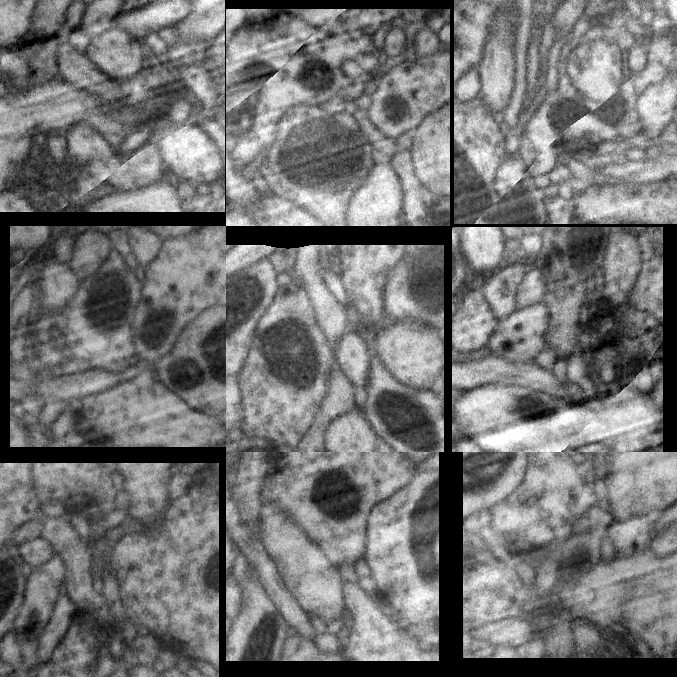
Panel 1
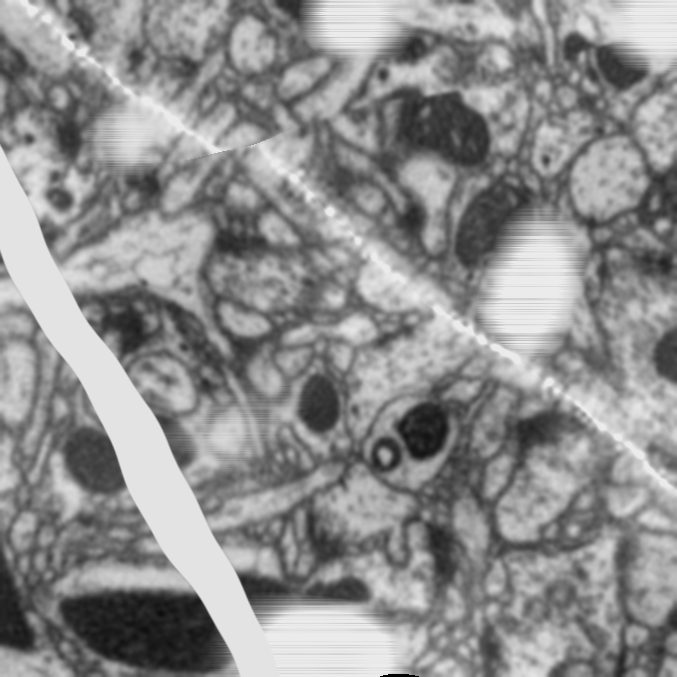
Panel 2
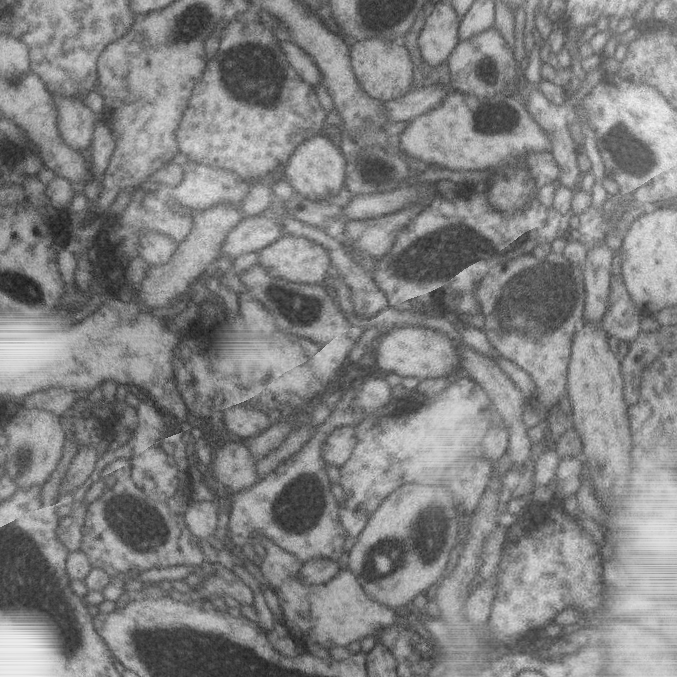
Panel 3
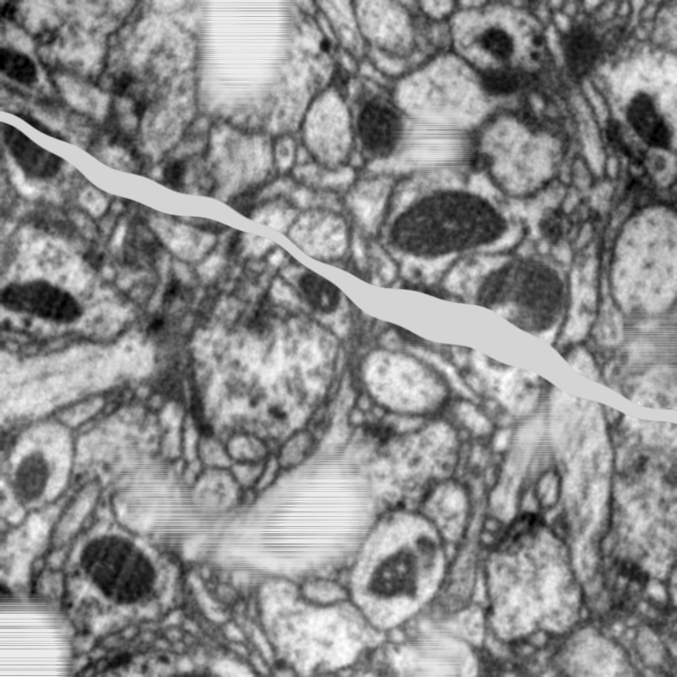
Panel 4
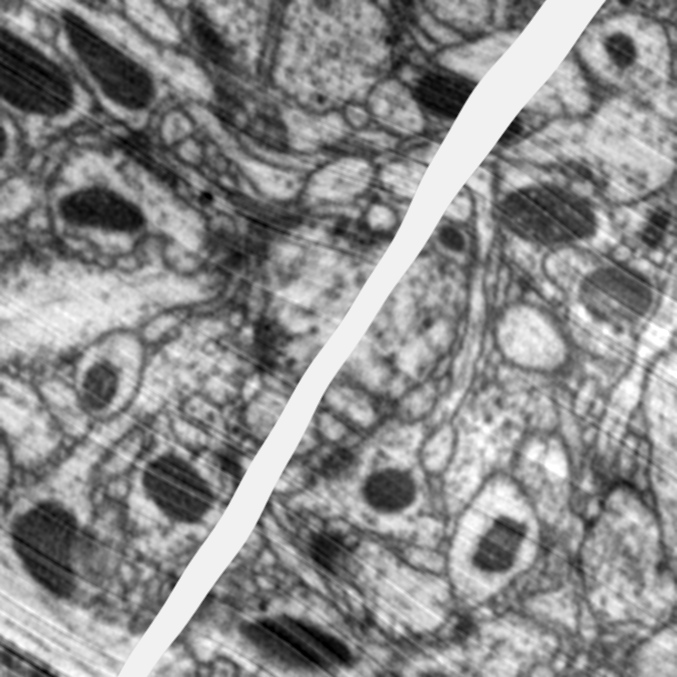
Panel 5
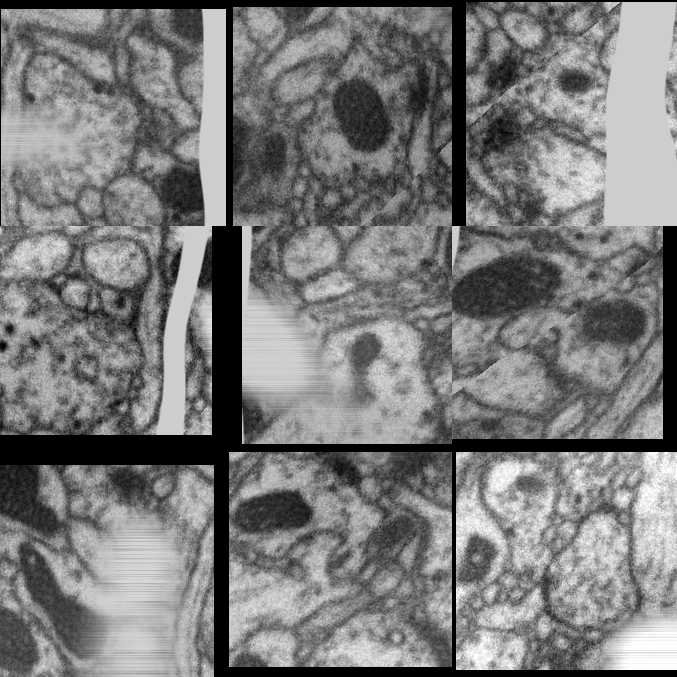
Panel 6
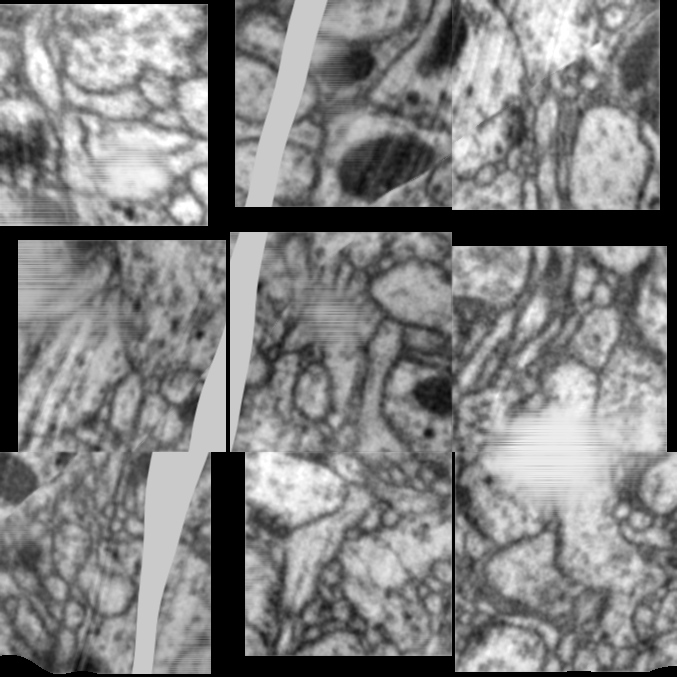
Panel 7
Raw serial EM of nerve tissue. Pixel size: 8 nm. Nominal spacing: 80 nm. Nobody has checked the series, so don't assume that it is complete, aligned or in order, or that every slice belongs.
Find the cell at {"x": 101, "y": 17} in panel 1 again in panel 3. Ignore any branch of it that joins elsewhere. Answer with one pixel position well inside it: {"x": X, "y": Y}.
{"x": 254, "y": 234}

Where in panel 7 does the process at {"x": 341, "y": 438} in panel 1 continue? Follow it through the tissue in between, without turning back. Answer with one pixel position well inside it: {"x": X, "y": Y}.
{"x": 250, "y": 89}

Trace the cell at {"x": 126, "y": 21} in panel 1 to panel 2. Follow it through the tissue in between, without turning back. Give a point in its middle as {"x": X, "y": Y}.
{"x": 299, "y": 78}

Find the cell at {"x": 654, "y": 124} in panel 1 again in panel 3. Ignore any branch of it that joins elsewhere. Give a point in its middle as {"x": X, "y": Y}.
{"x": 202, "y": 518}

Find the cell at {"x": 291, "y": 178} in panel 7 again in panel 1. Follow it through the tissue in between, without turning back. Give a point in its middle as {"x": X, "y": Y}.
{"x": 117, "y": 53}

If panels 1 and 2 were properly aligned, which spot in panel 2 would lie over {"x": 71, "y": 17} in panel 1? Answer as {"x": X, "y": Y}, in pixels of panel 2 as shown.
{"x": 203, "y": 112}

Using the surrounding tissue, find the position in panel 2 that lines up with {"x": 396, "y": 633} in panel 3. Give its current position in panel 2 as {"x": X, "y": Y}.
{"x": 408, "y": 520}

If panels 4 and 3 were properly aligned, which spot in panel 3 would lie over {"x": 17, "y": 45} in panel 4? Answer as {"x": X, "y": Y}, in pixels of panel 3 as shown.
{"x": 12, "y": 54}

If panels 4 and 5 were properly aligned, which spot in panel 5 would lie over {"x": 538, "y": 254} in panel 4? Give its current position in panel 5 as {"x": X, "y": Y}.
{"x": 632, "y": 257}

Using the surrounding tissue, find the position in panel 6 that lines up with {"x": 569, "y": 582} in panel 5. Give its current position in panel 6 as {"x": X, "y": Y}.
{"x": 537, "y": 594}

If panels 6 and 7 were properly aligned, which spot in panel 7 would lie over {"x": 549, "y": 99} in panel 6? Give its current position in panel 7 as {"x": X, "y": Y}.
{"x": 252, "y": 442}

